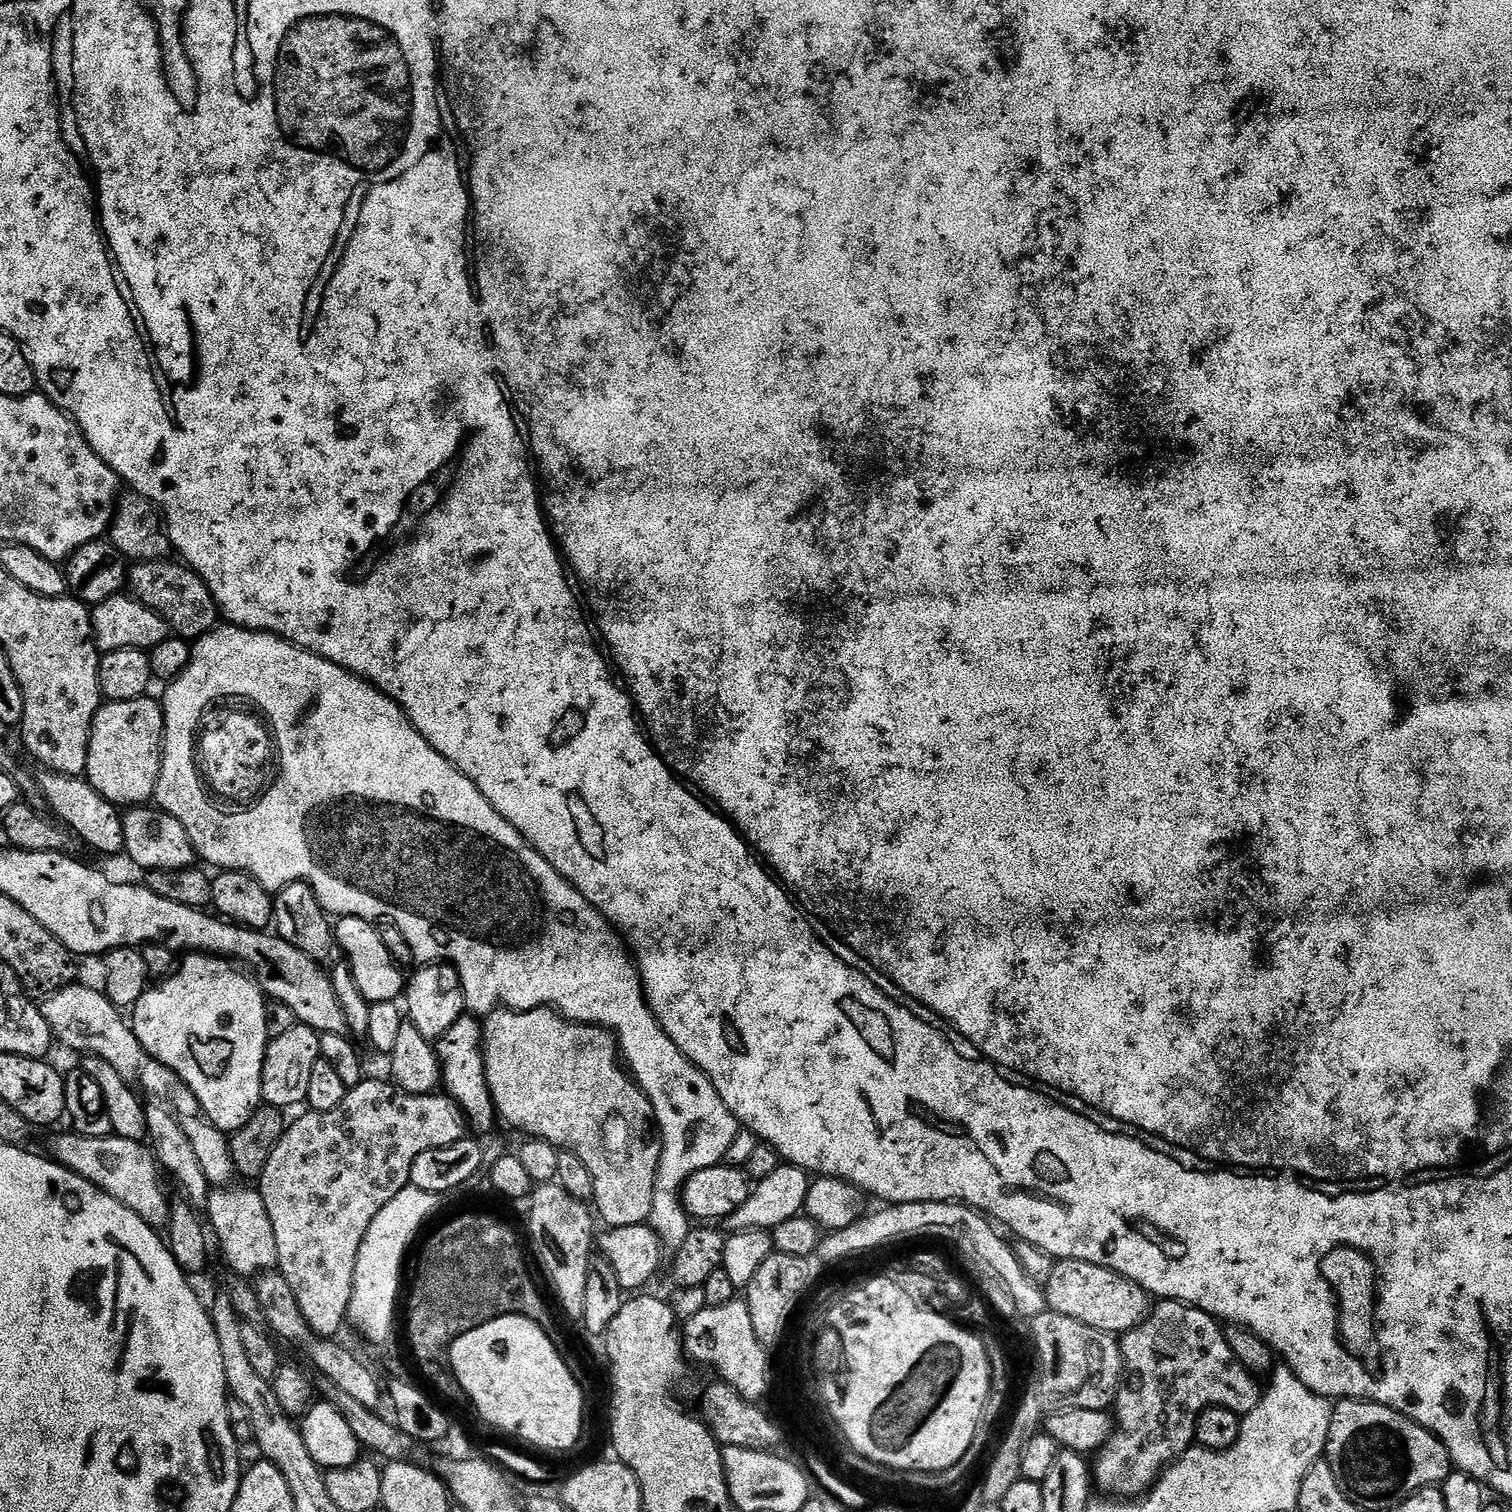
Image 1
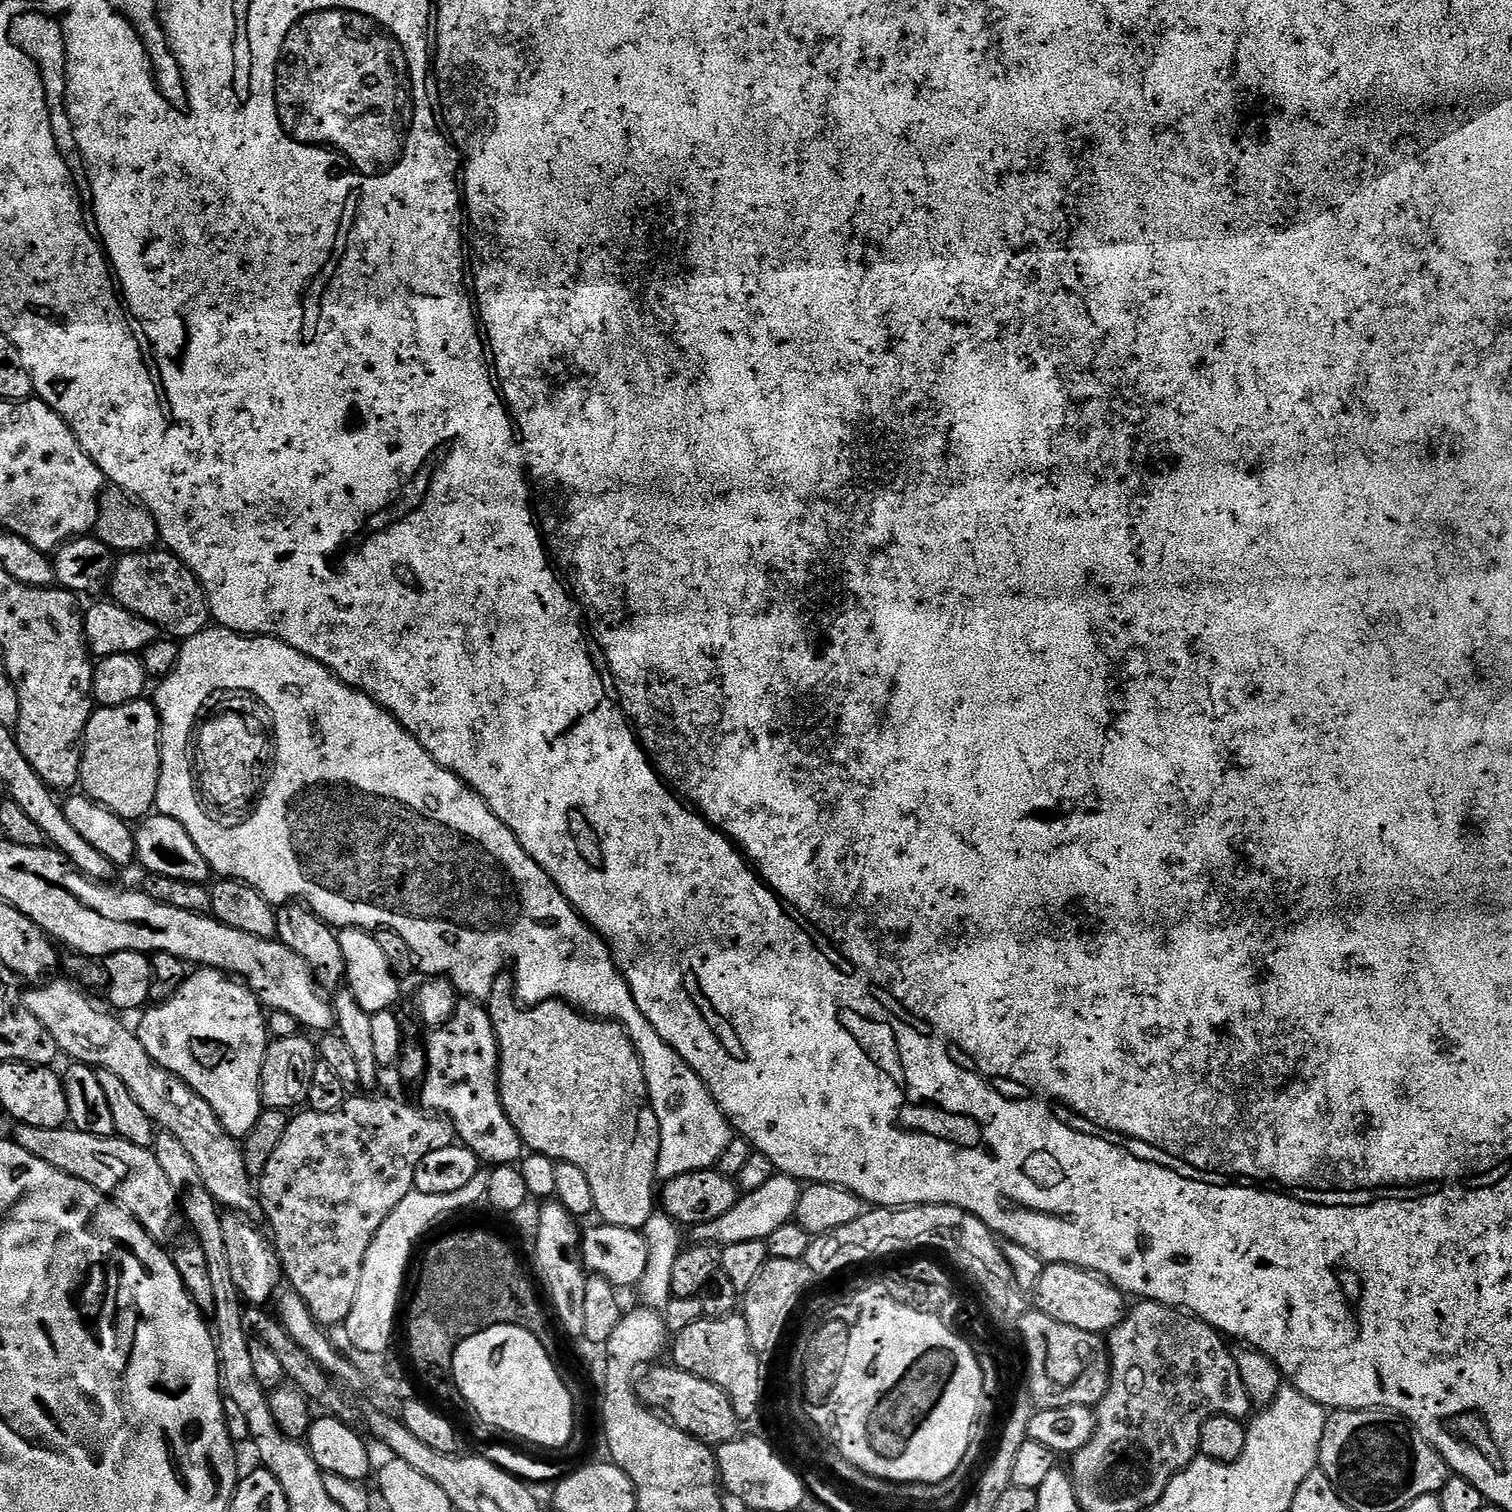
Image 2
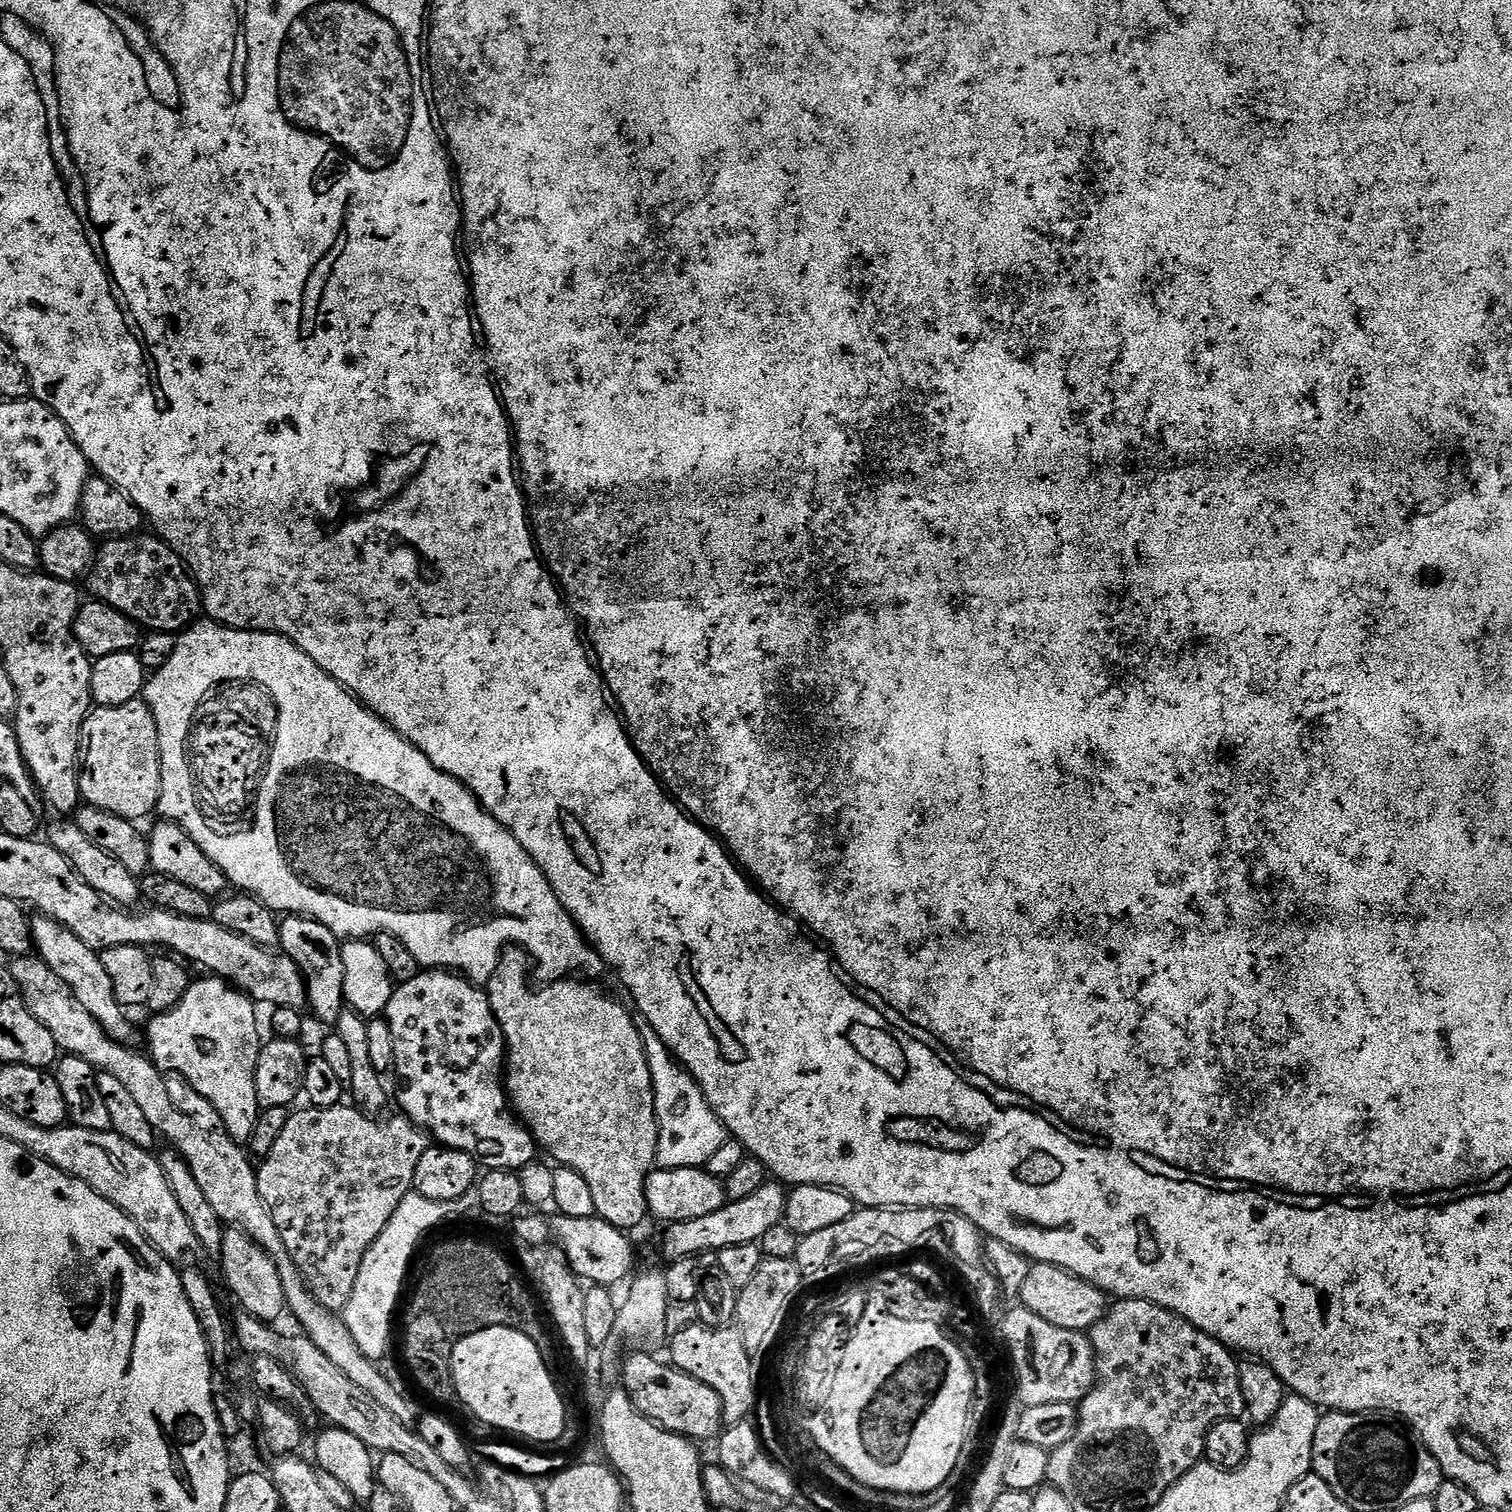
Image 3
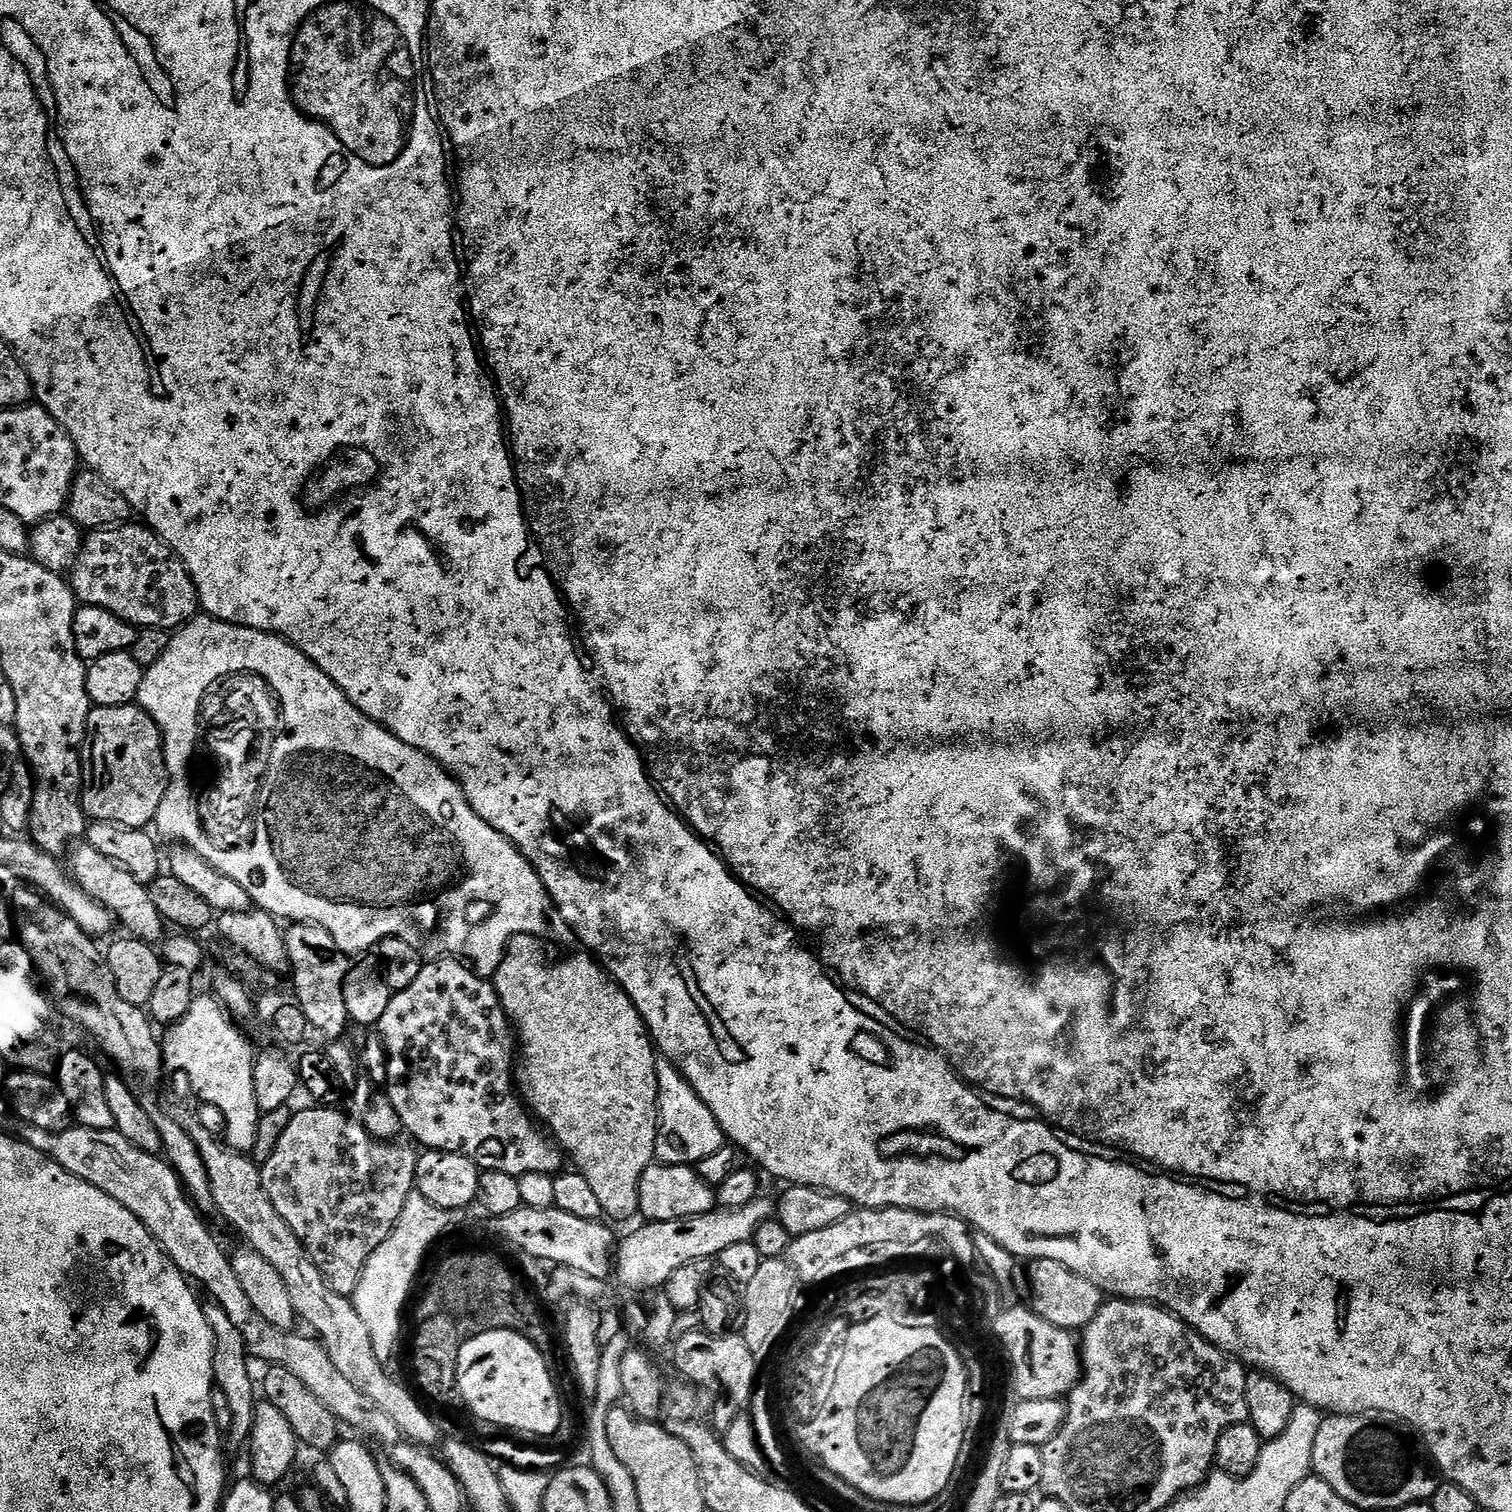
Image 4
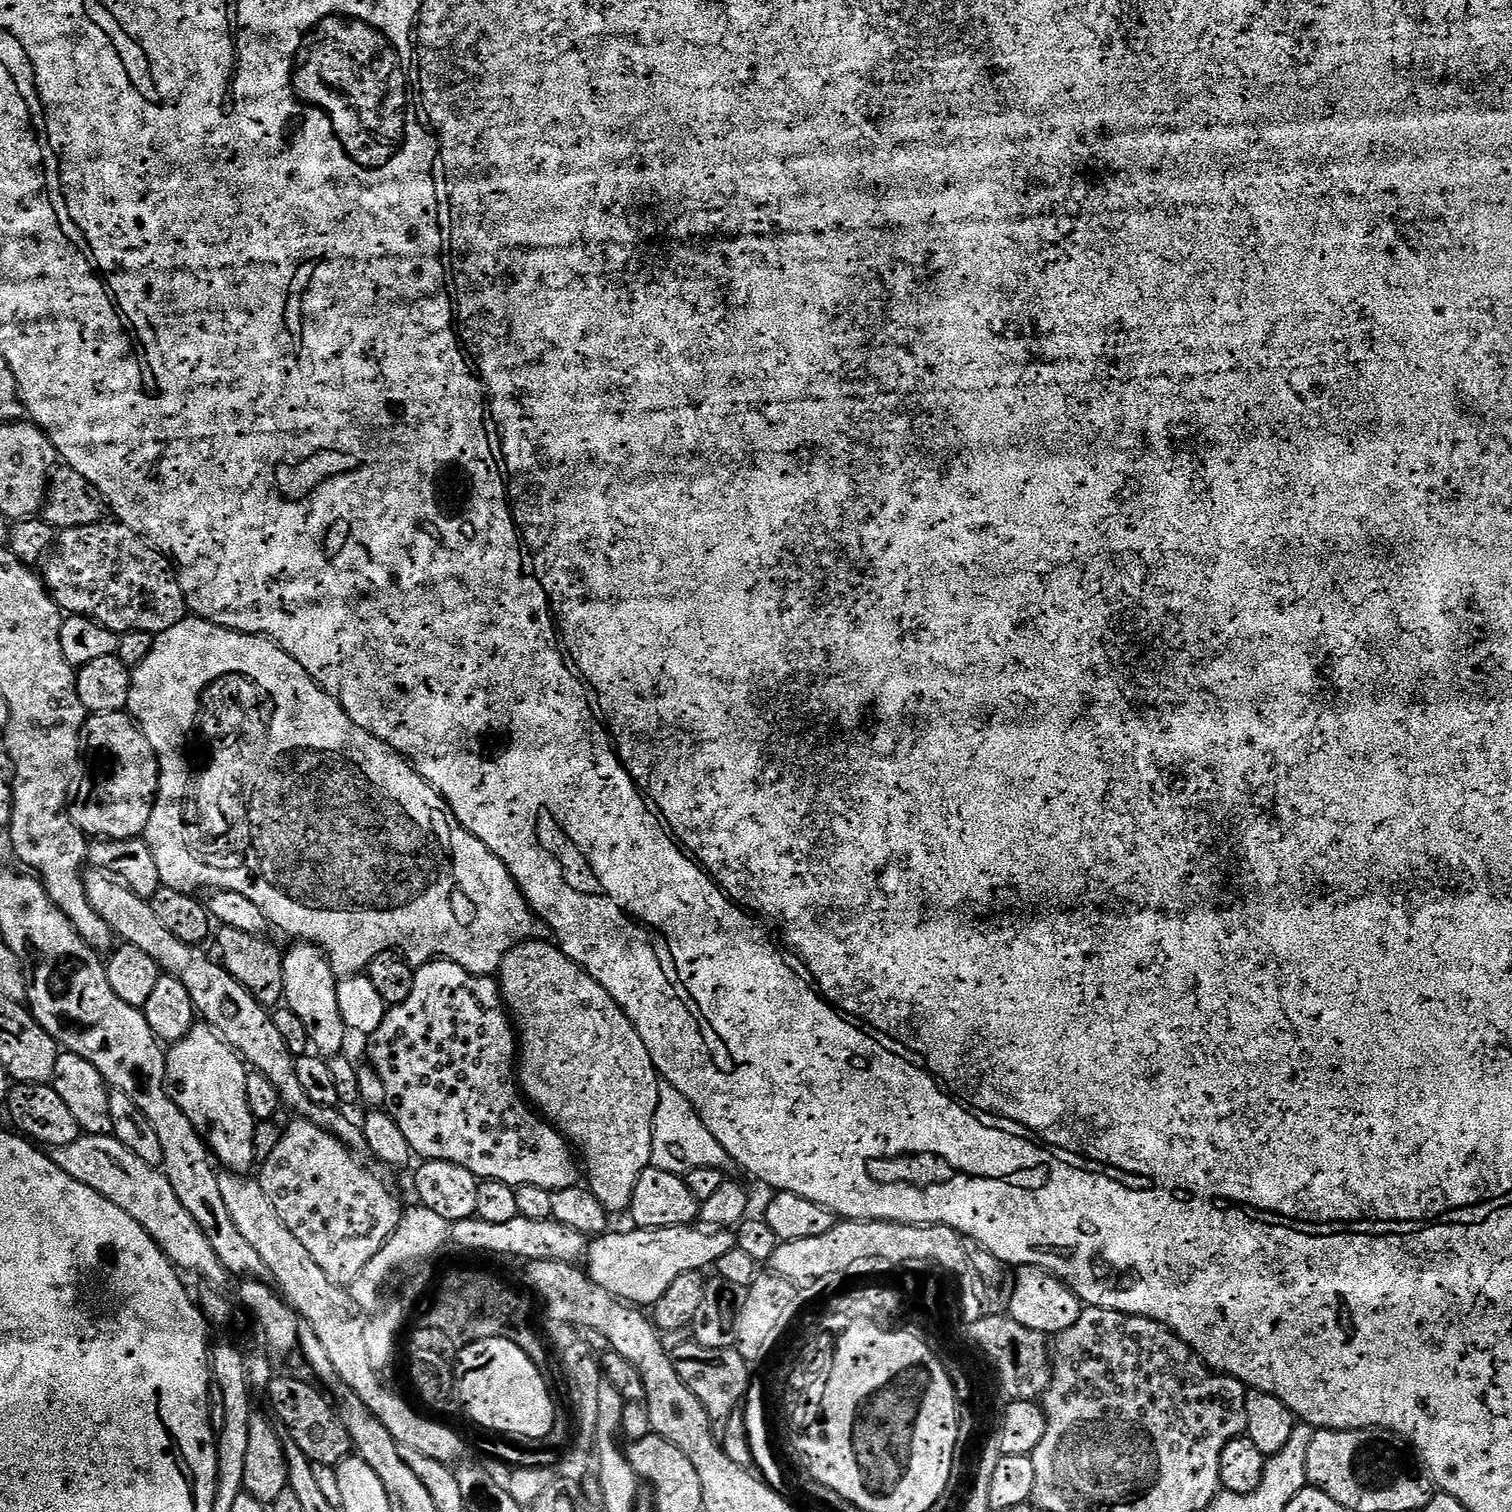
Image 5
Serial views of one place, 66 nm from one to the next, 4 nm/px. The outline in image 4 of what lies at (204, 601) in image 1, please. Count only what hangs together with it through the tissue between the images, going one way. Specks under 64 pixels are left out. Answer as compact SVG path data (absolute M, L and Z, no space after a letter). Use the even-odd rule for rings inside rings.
M125 523L119 530L92 530L83 537L80 553L70 567L72 593L81 605L110 610L110 614L114 614L137 630L161 628L164 632L171 633L177 628L184 627L197 615L196 587L192 585L188 571L175 552L151 528L132 523Z

